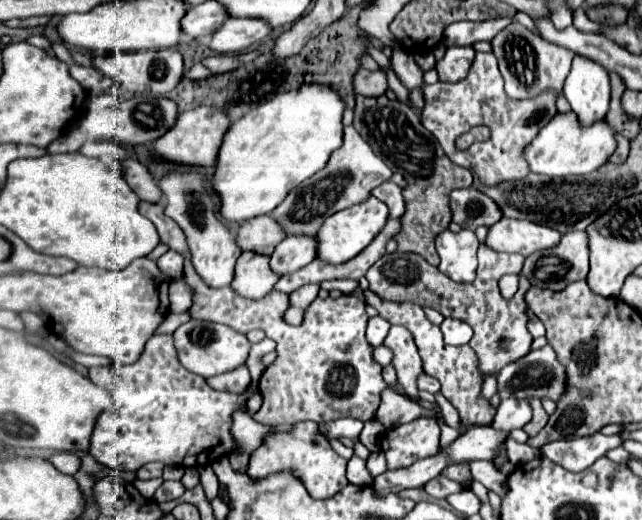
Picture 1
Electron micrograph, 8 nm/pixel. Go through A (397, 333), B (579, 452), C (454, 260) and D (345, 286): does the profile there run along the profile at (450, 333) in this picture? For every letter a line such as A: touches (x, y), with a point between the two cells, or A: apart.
A: apart
B: apart
C: apart
D: apart

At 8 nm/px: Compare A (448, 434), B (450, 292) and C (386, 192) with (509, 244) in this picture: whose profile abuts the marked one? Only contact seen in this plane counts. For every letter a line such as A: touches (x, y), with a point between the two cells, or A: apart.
A: apart
B: touches (503, 251)
C: apart

